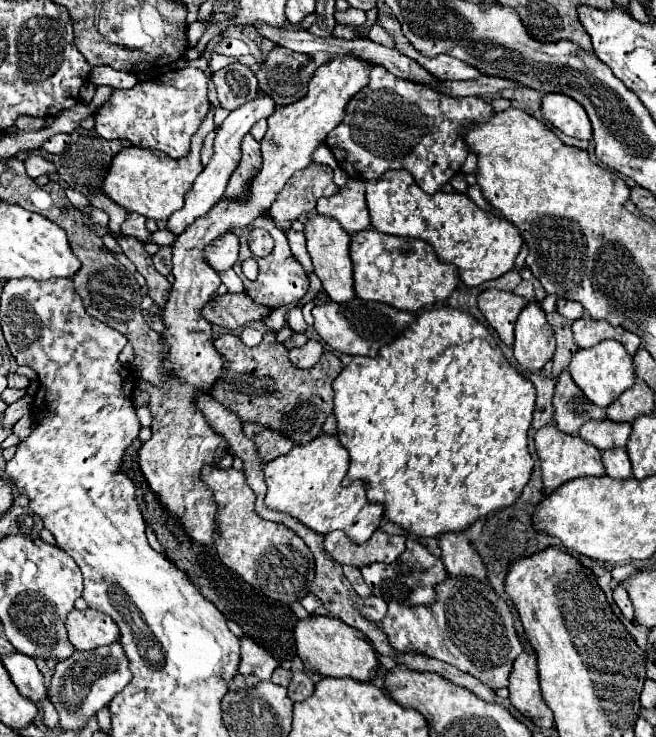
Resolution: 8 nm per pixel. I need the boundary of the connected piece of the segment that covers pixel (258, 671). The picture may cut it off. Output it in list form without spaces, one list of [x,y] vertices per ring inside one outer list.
[[[240,637],[240,665],[238,665],[240,675],[256,675],[262,681],[268,681],[276,667],[278,663],[276,659],[272,659],[272,655],[268,655],[268,651],[252,643],[252,639]]]

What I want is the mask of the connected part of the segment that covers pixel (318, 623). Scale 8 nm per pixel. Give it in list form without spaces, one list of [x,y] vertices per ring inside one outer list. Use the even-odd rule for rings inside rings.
[[[310,615],[296,623],[294,627],[296,653],[306,671],[320,673],[324,677],[352,677],[356,681],[370,681],[378,665],[378,655],[364,635],[336,617],[328,615]]]

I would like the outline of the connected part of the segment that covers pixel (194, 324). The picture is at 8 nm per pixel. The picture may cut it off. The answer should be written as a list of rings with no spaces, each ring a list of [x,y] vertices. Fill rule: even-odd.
[[[336,55],[332,61],[320,67],[320,71],[316,71],[312,77],[312,83],[308,83],[308,95],[300,99],[300,103],[278,107],[268,117],[268,131],[260,141],[264,165],[250,181],[250,193],[246,201],[218,201],[200,221],[196,219],[196,223],[178,235],[172,245],[174,283],[168,303],[160,313],[166,325],[160,335],[164,347],[168,349],[164,371],[170,373],[170,381],[168,385],[136,381],[136,389],[148,393],[148,409],[152,413],[152,437],[138,449],[138,467],[150,489],[160,497],[168,511],[180,519],[184,531],[200,545],[210,545],[216,537],[216,503],[212,499],[210,487],[200,479],[200,471],[204,465],[214,465],[214,461],[228,451],[228,441],[208,425],[202,411],[196,407],[196,395],[212,395],[212,387],[222,375],[224,365],[224,357],[214,347],[212,325],[202,317],[202,309],[208,305],[220,285],[218,273],[212,271],[208,263],[204,263],[202,249],[218,235],[228,233],[230,227],[246,227],[260,213],[268,211],[270,203],[276,199],[278,191],[292,177],[292,173],[310,165],[310,155],[314,149],[322,145],[326,135],[342,121],[348,99],[368,85],[370,69],[370,63],[348,55]]]

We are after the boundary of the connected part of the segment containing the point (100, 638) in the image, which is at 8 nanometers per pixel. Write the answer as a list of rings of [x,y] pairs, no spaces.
[[[72,609],[66,617],[66,631],[70,643],[78,651],[90,651],[100,645],[114,643],[120,637],[116,623],[108,615],[94,609]]]

